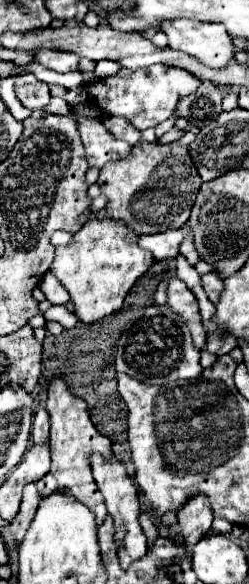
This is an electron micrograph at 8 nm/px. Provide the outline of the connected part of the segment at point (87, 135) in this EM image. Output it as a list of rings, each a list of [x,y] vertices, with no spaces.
[[[79,116],[77,124],[79,124],[79,134],[87,152],[89,166],[103,168],[107,162],[121,160],[131,152],[131,146],[127,142],[113,140],[99,120],[87,120]]]

